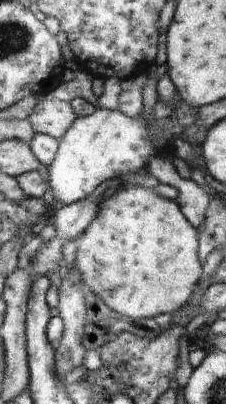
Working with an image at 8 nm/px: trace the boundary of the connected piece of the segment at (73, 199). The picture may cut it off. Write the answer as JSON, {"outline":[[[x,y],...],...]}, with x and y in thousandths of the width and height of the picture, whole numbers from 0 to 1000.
{"outline":[[[695,235],[695,255],[677,260],[677,300],[668,309],[642,304],[642,280],[624,275],[606,290],[571,290],[535,275],[482,275],[482,270],[420,270],[403,285],[385,290],[341,290],[323,300],[323,309],[305,314],[305,324],[279,334],[279,344],[261,349],[261,369],[252,369],[252,384],[235,394],[235,403],[217,408],[208,418],[208,448],[217,448],[217,463],[235,468],[235,483],[279,502],[279,507],[323,507],[323,502],[350,502],[367,493],[385,493],[429,458],[447,458],[456,448],[527,448],[580,428],[606,428],[615,418],[633,418],[642,408],[659,408],[659,394],[677,394],[695,379],[704,384],[730,384],[748,374],[748,364],[677,364],[686,354],[721,354],[721,359],[783,359],[792,354],[827,354],[827,359],[889,359],[916,339],[916,319],[898,319],[889,309],[872,309],[872,285],[881,270],[836,260],[836,255],[810,255],[792,245],[792,235],[774,235],[757,245],[757,260],[730,255],[730,250],[704,250],[704,235]]]}

